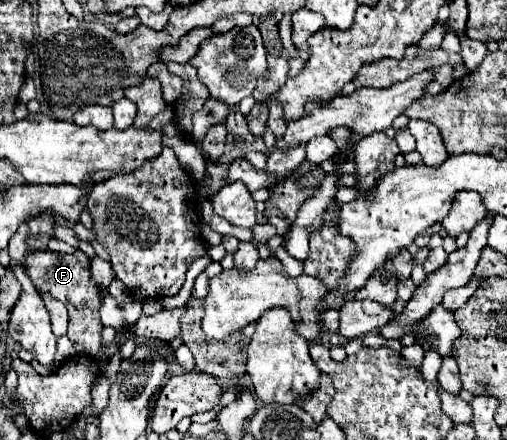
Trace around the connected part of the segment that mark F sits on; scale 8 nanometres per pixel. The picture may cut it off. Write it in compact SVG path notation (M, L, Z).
M34 251L24 261L26 273L36 285L38 291L48 291L54 299L62 301L68 309L70 325L68 325L68 339L72 341L74 349L84 355L96 355L100 351L100 289L90 277L90 259L84 251L76 251L72 255L52 253L52 251Z

